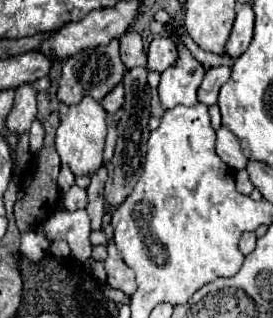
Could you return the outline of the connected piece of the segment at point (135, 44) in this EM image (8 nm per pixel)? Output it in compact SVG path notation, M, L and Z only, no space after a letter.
M127 31L121 37L121 61L125 66L125 71L133 67L147 66L147 55L143 53L143 41L139 33Z

